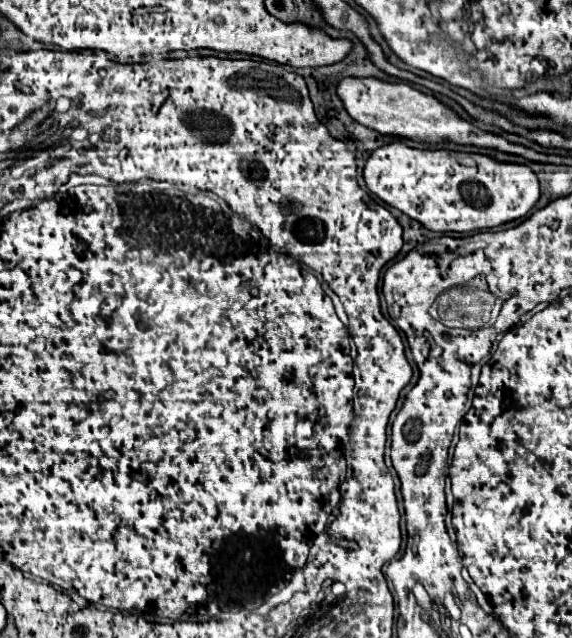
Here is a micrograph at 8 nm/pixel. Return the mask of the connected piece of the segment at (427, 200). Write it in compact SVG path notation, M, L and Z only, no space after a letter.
M389 143L373 151L363 177L379 199L437 233L487 231L525 217L539 201L539 181L527 165L497 163L479 153L409 149L405 143Z

